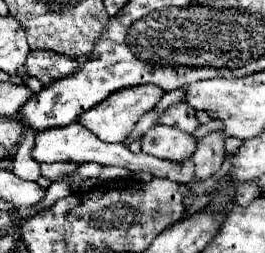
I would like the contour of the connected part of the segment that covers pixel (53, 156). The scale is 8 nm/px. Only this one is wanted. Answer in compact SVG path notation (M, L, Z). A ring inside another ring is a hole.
M73 122L69 126L61 126L57 130L45 130L41 134L35 136L35 150L33 150L33 158L37 162L99 162L99 164L109 164L109 166L123 166L129 168L131 172L137 170L147 170L157 178L167 178L173 182L181 182L181 184L189 184L195 178L195 166L193 162L165 162L161 158L153 158L145 152L131 152L125 144L117 142L117 144L107 144L103 140L99 140L95 134L91 134L85 126L81 126L79 122Z

